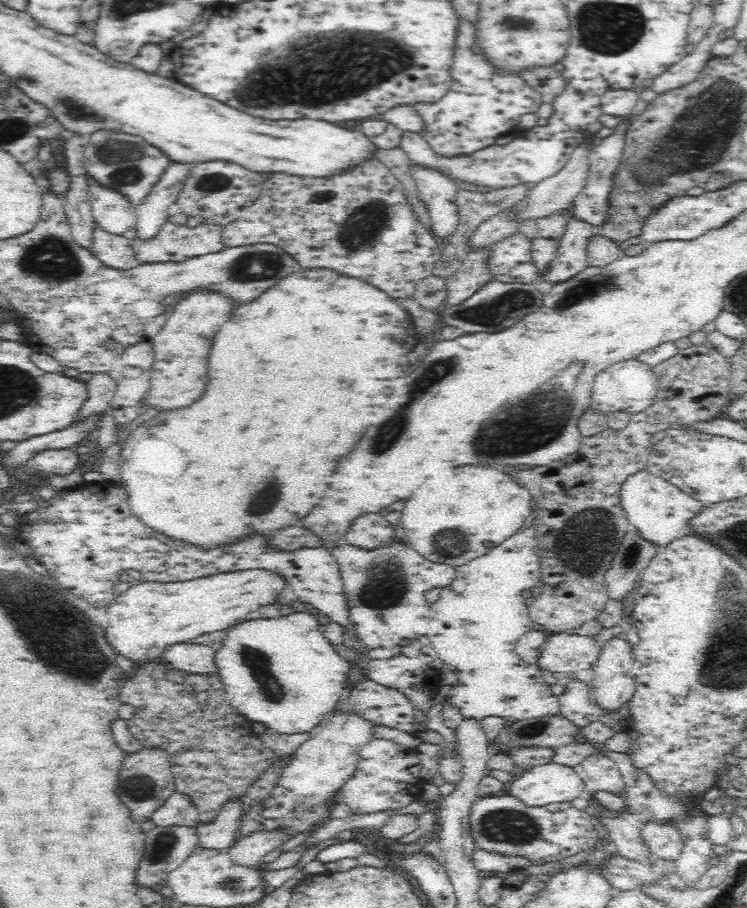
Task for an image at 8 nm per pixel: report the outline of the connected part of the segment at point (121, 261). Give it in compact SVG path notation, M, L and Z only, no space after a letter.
M93 228L92 232L93 254L102 264L106 264L107 268L114 270L130 270L134 266L138 266L134 253L127 247L125 243L126 236L110 235L106 232Z

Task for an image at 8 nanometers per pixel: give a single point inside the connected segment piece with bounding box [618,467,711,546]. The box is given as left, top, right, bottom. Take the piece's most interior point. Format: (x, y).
(660, 511)

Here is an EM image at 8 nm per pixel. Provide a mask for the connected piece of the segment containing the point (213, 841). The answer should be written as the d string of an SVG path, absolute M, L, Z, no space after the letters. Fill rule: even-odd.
M239 801L226 804L219 813L215 824L198 825L194 827L195 845L204 849L225 849L234 844L233 832L238 827L240 818Z

